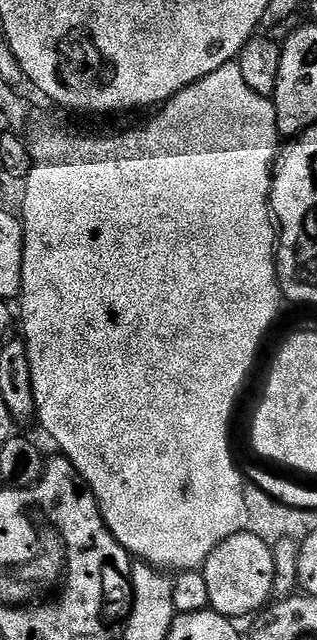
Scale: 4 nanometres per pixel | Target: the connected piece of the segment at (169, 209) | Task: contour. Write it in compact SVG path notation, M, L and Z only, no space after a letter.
M236 63L220 67L220 71L212 71L212 75L204 75L196 83L184 87L172 100L157 110L158 117L151 119L147 125L139 129L126 129L123 133L114 133L111 137L73 137L70 133L61 133L58 129L38 129L31 137L28 137L30 160L30 173L26 176L22 193L22 242L24 243L24 263L22 264L22 289L20 302L22 301L22 333L27 351L28 363L31 365L31 383L34 388L34 408L36 420L42 424L42 429L59 445L61 456L67 457L74 464L74 471L84 482L87 489L94 494L98 506L102 512L102 518L106 520L106 526L110 528L110 534L124 546L126 552L133 555L139 562L155 566L163 571L185 571L198 569L205 565L208 555L221 541L232 535L243 532L247 528L249 520L248 507L245 506L245 491L247 486L242 483L242 473L234 462L234 453L230 450L230 420L234 417L234 404L254 369L254 360L258 357L258 348L266 337L266 332L274 325L278 317L278 308L284 305L282 289L278 286L278 263L276 260L276 225L270 212L270 182L272 180L272 166L280 153L280 138L276 127L276 111L274 102L269 97L256 95L248 83L244 83L244 77L240 75L240 69Z

